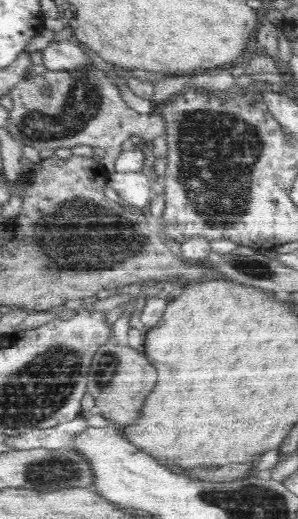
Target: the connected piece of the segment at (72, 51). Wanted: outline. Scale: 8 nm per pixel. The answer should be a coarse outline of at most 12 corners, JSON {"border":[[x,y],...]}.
{"border":[[69,41],[50,42],[42,64],[50,71],[90,66],[92,61]]}

